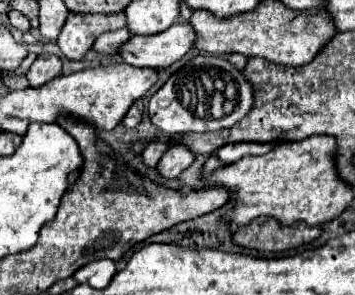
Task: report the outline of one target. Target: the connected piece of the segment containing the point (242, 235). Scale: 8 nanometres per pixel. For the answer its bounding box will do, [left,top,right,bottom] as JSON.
[233,217,321,251]

